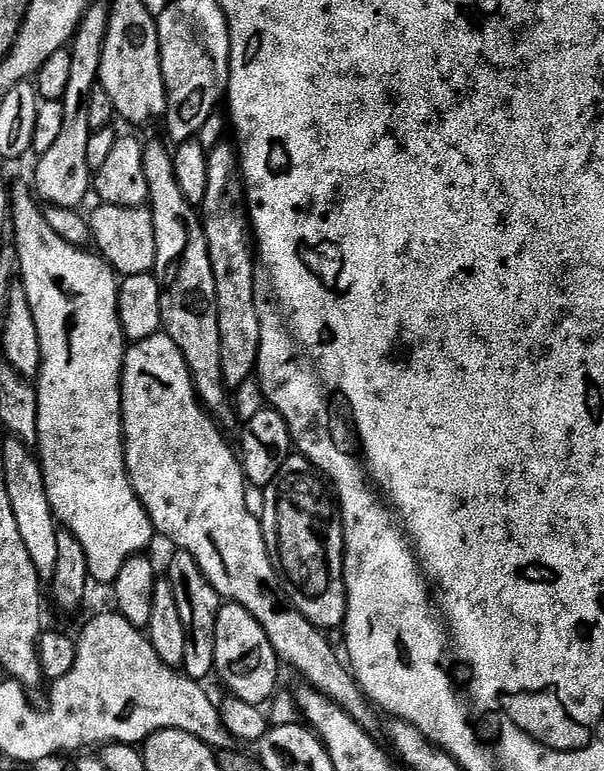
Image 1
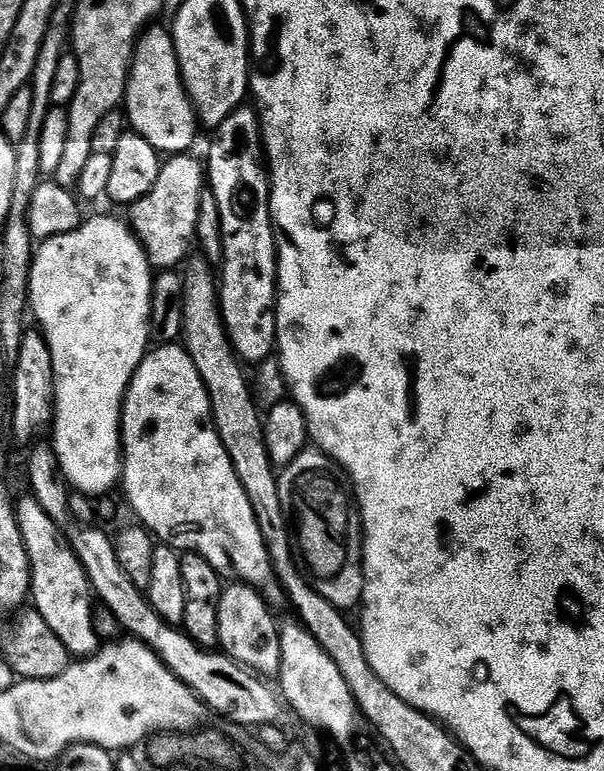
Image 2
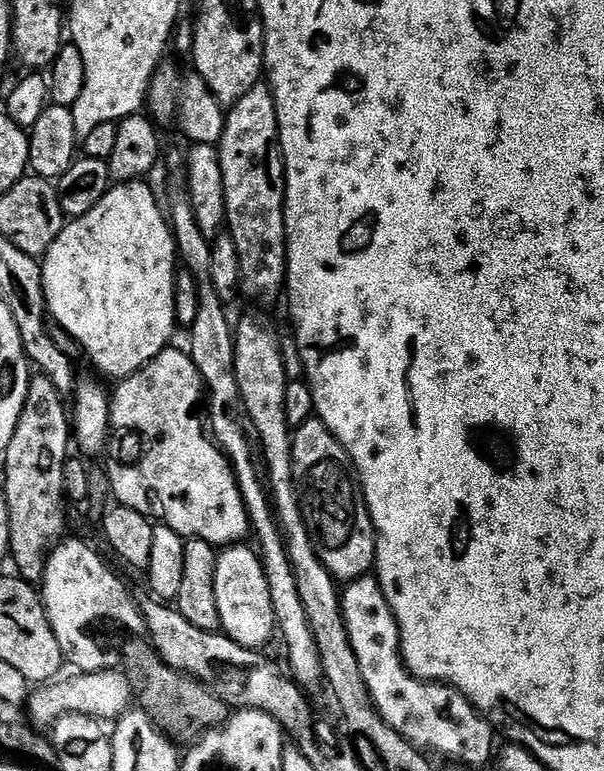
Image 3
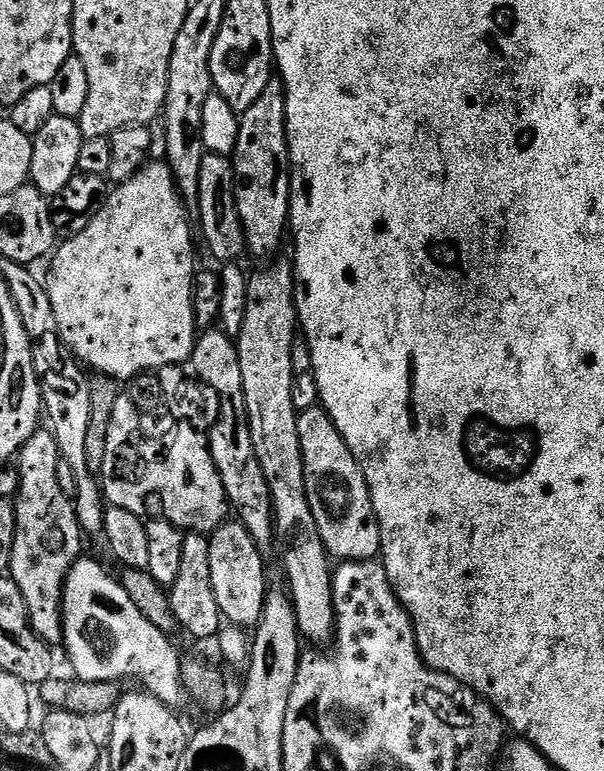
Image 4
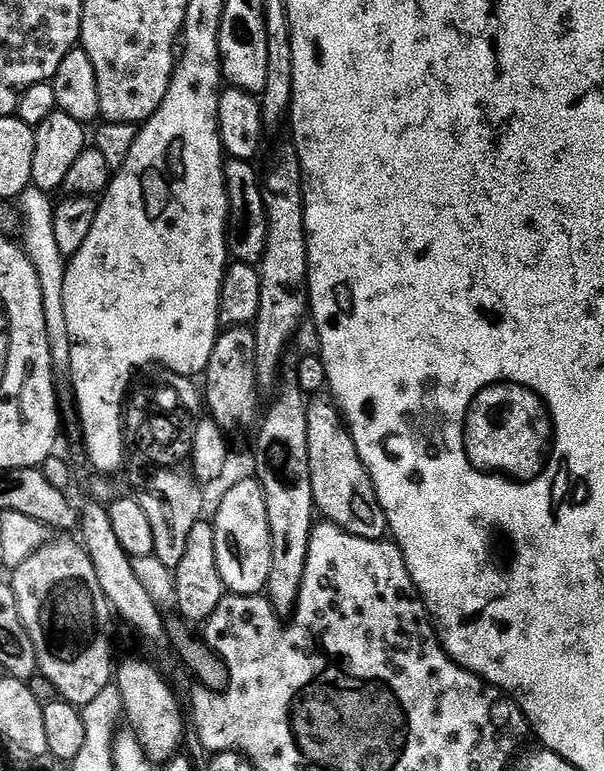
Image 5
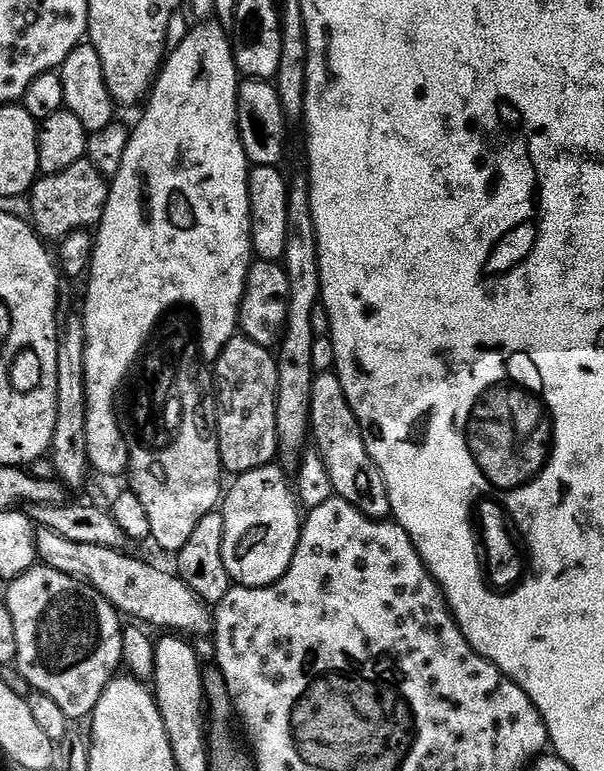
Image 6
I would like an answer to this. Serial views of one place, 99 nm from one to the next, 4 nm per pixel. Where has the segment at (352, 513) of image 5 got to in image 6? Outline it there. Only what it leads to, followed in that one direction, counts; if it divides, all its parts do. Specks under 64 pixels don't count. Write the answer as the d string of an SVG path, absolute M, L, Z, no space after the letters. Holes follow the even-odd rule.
M335 371L315 373L310 394L309 418L314 440L316 436L315 447L323 455L335 495L353 504L359 512L372 520L388 520L392 515L392 507L386 482L374 458L370 458L364 441L366 434L360 429L358 418L350 408L350 402L346 400L346 390L342 388L342 382Z

